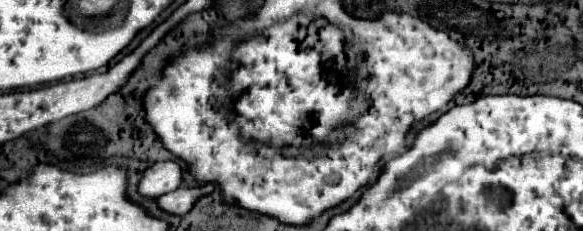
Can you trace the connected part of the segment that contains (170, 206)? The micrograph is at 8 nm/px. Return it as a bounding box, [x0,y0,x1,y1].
[158,184,214,214]

